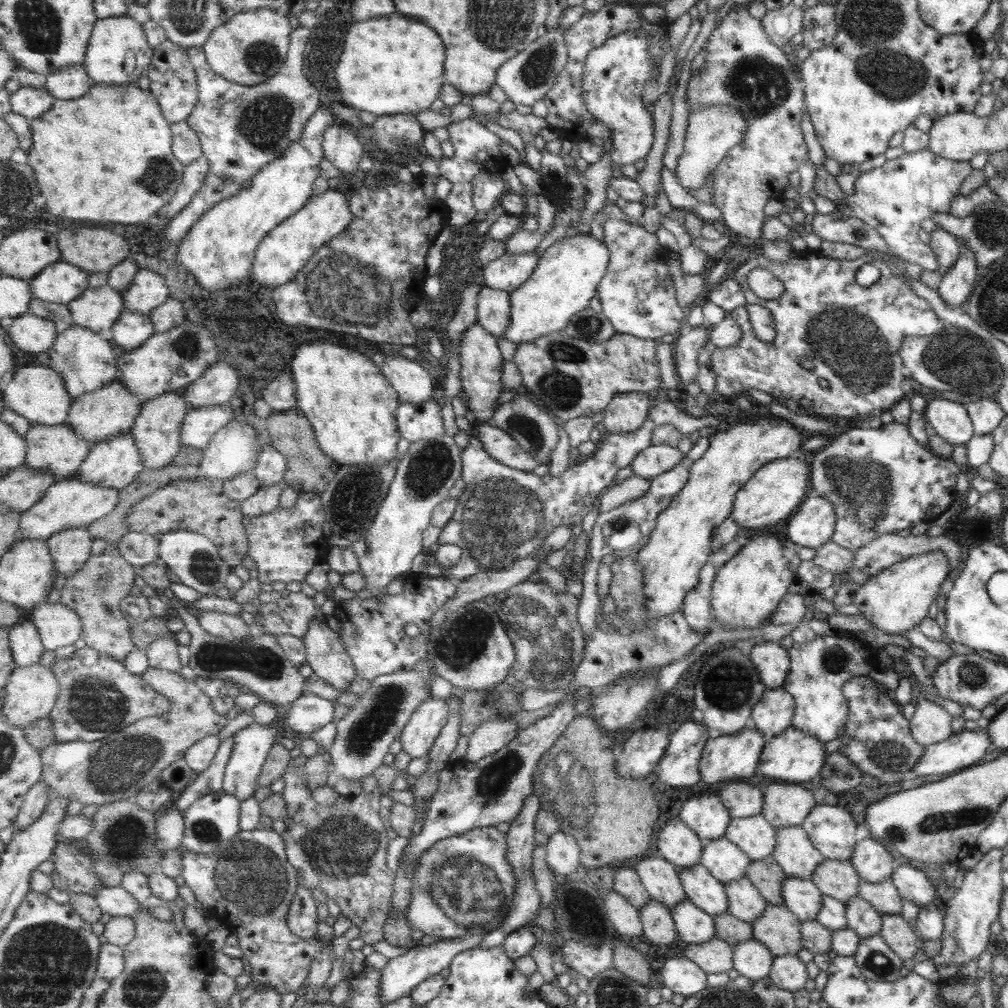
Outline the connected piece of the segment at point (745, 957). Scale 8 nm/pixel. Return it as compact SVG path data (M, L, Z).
M753 939L745 940L735 944L733 950L733 970L737 970L739 976L749 977L751 980L768 976L774 958L763 944Z

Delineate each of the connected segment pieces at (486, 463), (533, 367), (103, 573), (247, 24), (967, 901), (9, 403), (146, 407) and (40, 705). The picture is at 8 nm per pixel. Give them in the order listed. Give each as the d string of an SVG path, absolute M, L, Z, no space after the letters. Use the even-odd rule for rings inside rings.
M657 402L653 404L648 421L642 425L642 428L635 430L635 432L627 432L627 434L606 433L604 440L597 444L596 450L591 456L582 457L575 461L571 469L568 469L559 477L551 477L550 475L539 477L537 474L532 474L532 472L521 471L517 468L510 468L509 465L501 464L487 453L483 442L473 434L469 444L462 450L462 477L466 487L463 496L459 498L460 503L456 508L454 518L443 528L438 541L441 545L455 545L463 551L459 562L453 568L450 568L451 575L460 581L466 581L477 575L479 571L497 572L513 566L517 561L523 560L529 555L535 555L539 562L545 562L545 556L549 553L545 553L542 547L545 546L545 540L549 538L550 534L553 534L561 525L572 528L573 525L581 524L583 518L593 508L598 508L599 498L601 498L604 491L616 483L617 472L621 468L631 467L635 458L651 446L651 432L653 432L655 426L661 424L671 424L682 436L689 438L691 432L705 427L716 427L718 419L711 415L692 419L681 408L679 402L674 404L671 402Z
M551 331L547 336L542 336L537 340L532 340L531 342L522 342L517 345L516 351L513 356L513 360L521 371L521 376L523 379L523 391L531 396L531 400L535 402L549 413L551 416L559 418L563 422L567 420L573 420L573 418L587 418L592 417L597 414L597 412L604 413L607 408L610 408L611 402L615 395L623 392L652 392L653 390L661 386L661 370L659 370L659 358L657 358L657 342L655 339L644 339L643 337L633 336L631 334L623 334L616 332L612 338L605 343L591 343L590 341L576 339L575 337L565 334L565 332L553 332Z
M107 547L100 555L93 554L81 570L72 572L61 590L61 602L75 610L83 621L82 639L87 646L106 652L119 662L125 662L127 654L137 649L132 639L131 621L121 606L133 590L136 574L138 568L129 564L118 548Z
M259 8L239 13L225 24L214 28L204 45L207 61L215 72L237 84L253 86L267 82L285 64L293 30L287 12L284 11Z
M990 848L982 853L982 857L963 874L963 882L953 894L953 898L945 902L946 911L941 912L943 933L940 939L941 949L932 962L935 968L955 965L957 969L970 960L977 960L985 952L989 940L990 924L998 920L999 902L1002 896L1000 848Z
M48 365L20 367L12 382L3 390L3 398L7 407L35 426L65 425L70 420L73 401L67 392L66 380L60 372Z
M167 394L147 400L143 403L142 412L131 430L131 436L143 456L143 466L161 470L174 463L175 458L182 450L182 429L187 414L192 410L191 404L185 400L182 394Z
M38 663L33 666L15 667L10 676L10 682L4 690L6 696L3 698L5 705L2 707L2 712L5 721L22 729L26 727L26 724L49 717L61 692L58 676L52 668Z

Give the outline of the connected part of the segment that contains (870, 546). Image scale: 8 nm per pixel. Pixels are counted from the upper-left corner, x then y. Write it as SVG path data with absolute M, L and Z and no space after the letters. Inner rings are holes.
M885 533L877 536L873 541L869 541L867 545L863 545L863 547L852 551L853 560L850 566L848 566L848 569L861 570L868 577L900 560L905 560L908 556L915 556L929 551L941 551L945 555L948 564L948 573L959 566L959 560L961 560L961 548L959 548L959 544L955 544L953 540L949 540L949 538L946 538L942 534L933 538L928 538L926 534L921 534L920 536L912 536L909 534L905 538L902 538L895 534Z

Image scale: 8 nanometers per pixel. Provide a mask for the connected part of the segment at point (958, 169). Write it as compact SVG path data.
M925 147L891 160L885 159L882 166L861 171L855 179L853 195L845 195L843 203L836 208L843 216L858 218L876 230L890 252L900 260L935 272L939 270L935 255L928 243L919 241L917 231L922 220L935 213L948 212L949 205L971 170L969 161L947 160Z

